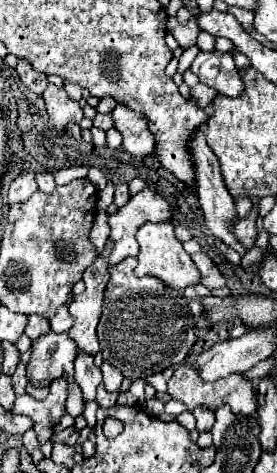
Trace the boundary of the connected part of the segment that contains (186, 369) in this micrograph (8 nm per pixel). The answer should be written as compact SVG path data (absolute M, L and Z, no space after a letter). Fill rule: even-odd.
M187 359L185 363L181 363L181 365L175 367L175 373L169 379L169 389L167 391L169 391L169 395L173 399L183 401L189 411L193 411L193 407L199 407L199 405L209 407L209 409L215 411L223 403L231 405L231 409L235 413L241 413L241 415L251 415L253 411L259 409L259 403L257 403L259 395L253 389L251 379L247 379L243 373L233 373L233 375L227 375L227 377L223 377L219 381L203 381L201 375L199 375L199 369L195 365L195 361L191 361L191 359Z

